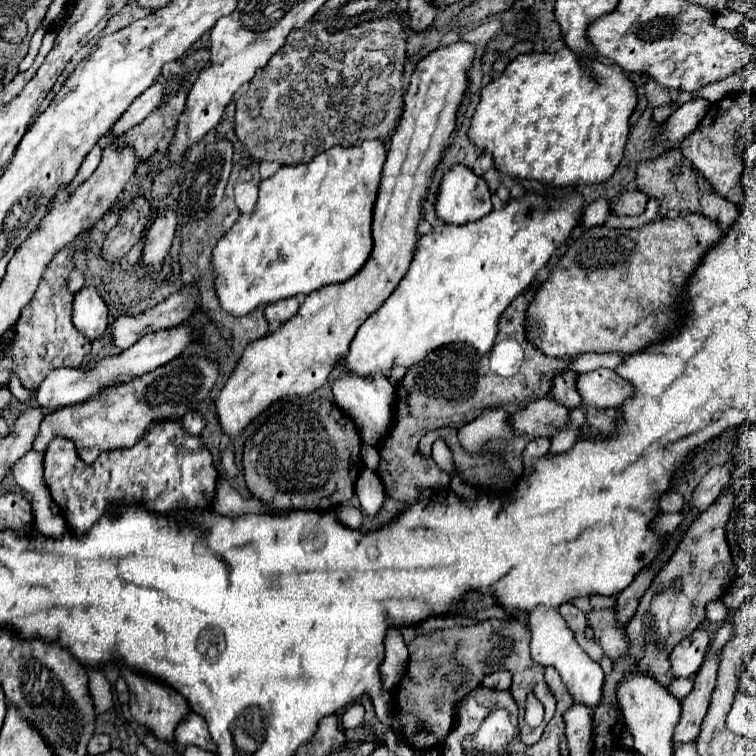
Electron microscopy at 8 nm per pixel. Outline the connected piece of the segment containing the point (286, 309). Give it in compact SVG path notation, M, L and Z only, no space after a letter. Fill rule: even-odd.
M296 296L292 298L284 298L284 300L278 300L270 306L266 306L266 320L276 320L276 322L286 322L290 320L300 308L300 302Z

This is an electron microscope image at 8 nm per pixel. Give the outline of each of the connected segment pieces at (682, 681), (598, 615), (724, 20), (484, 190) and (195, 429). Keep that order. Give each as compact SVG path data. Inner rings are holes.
M675 678L668 687L668 691L678 700L685 698L693 688L692 678Z
M616 608L592 610L588 614L588 624L594 630L594 640L602 646L604 654L612 660L620 660L630 646L626 628L616 622Z
M724 10L724 12L720 12L720 16L716 18L716 22L720 24L720 28L724 28L724 30L728 30L728 32L734 32L734 30L744 22L744 14L740 16L740 12Z
M452 166L440 184L436 214L446 224L476 222L492 210L490 188L468 166Z
M190 410L184 418L182 418L182 428L188 432L188 434L200 434L200 430L204 428L204 418L198 414L198 412L194 412L194 410Z

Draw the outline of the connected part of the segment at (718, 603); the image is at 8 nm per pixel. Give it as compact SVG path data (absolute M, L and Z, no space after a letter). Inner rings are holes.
M714 600L706 606L706 620L722 622L726 616L728 616L728 608L722 604L722 600Z

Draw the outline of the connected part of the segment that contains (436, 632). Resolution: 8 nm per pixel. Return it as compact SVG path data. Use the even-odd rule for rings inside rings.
M488 618L476 626L452 626L452 628L426 628L410 644L408 672L394 690L396 716L402 720L404 740L414 750L428 750L442 744L452 728L452 706L460 702L470 690L480 686L484 674L494 670L512 672L512 696L520 708L520 734L524 744L536 744L554 716L556 700L550 688L544 684L544 666L530 656L530 626L518 618ZM528 692L534 692L542 702L546 716L542 726L530 728L524 722L524 704Z

